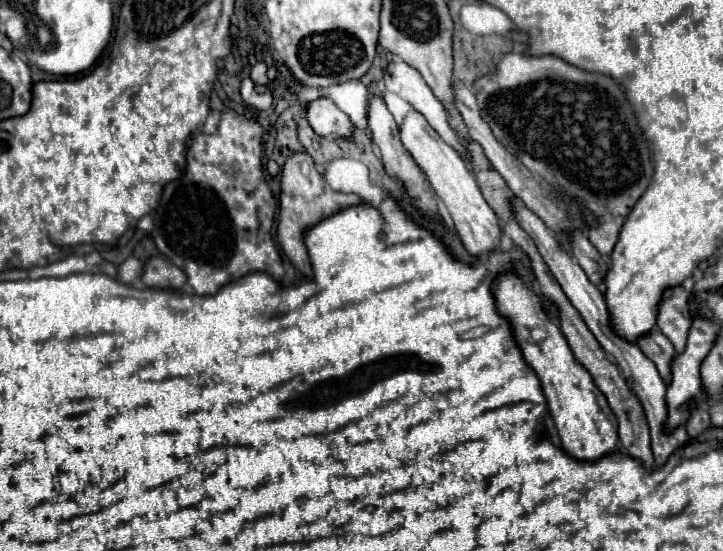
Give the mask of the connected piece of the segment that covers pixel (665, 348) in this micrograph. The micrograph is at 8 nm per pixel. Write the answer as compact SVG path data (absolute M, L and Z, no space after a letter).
M654 328L648 336L642 336L638 340L638 346L656 364L662 380L666 384L670 384L670 364L672 364L672 360L676 356L672 342L658 328Z

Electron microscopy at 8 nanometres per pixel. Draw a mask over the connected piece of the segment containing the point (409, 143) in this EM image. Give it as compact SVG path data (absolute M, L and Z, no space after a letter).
M412 110L400 124L400 140L402 140L404 148L410 152L410 156L414 158L414 162L428 176L438 198L448 208L466 250L472 256L480 256L480 254L488 254L494 248L498 248L500 246L500 228L498 228L494 210L486 204L486 200L476 184L474 174L466 166L466 162L456 154L456 150L452 150L452 146L448 146L436 134L436 130L432 130L432 126L426 122L426 118L416 110Z

